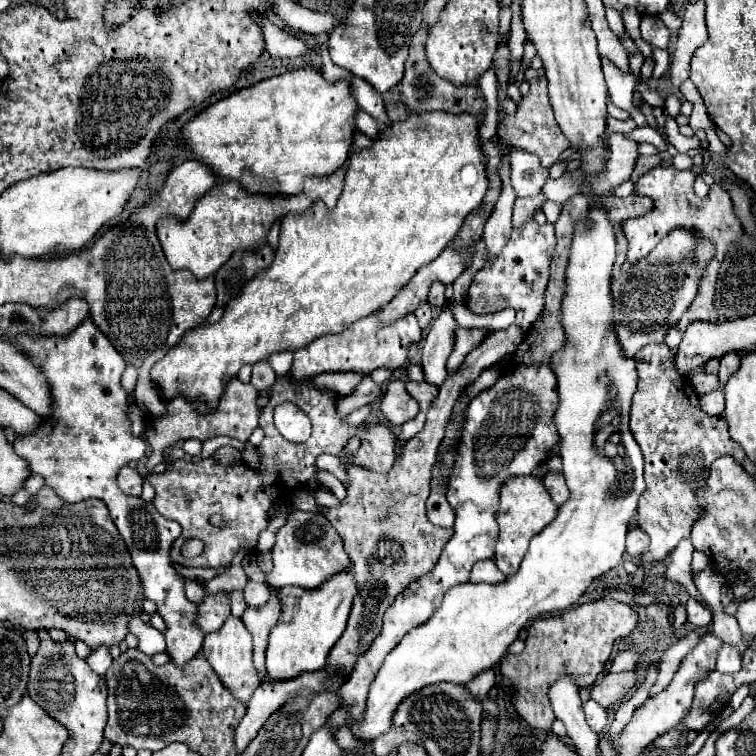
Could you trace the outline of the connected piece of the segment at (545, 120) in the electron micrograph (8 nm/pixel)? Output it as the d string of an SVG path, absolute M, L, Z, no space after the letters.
M533 78L533 80L529 80L529 84L531 84L531 94L519 102L515 116L507 116L503 120L497 134L499 134L499 138L511 142L511 146L521 146L533 154L539 154L541 164L545 168L550 168L557 162L559 156L569 148L569 144L567 144L563 132L559 130L559 126L555 124L551 104L547 100L547 80Z

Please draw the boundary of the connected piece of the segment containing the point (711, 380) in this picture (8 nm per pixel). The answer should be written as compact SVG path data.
M693 372L689 376L689 384L695 388L697 394L707 394L707 392L713 392L715 388L721 388L717 374L707 374L707 372Z

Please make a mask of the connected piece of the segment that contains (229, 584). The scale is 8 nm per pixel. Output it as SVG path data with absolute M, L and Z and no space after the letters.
M244 550L238 552L225 573L220 574L205 584L205 592L207 594L216 594L219 592L231 594L237 590L243 591L247 583L247 576L241 564L244 556Z

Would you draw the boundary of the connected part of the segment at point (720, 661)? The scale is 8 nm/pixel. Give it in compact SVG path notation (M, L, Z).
M723 644L719 650L719 658L717 658L717 670L719 672L737 672L741 668L741 656L737 652L737 648Z

